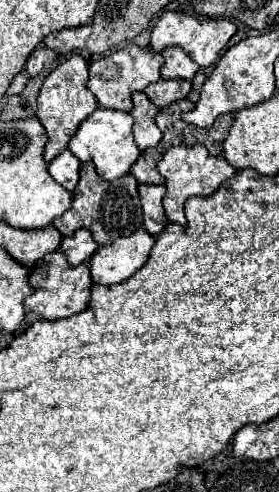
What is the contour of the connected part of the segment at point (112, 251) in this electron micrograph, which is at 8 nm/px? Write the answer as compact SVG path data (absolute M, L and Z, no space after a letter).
M139 229L129 237L121 237L107 247L99 247L91 255L91 279L101 285L117 285L129 279L149 259L155 239Z

